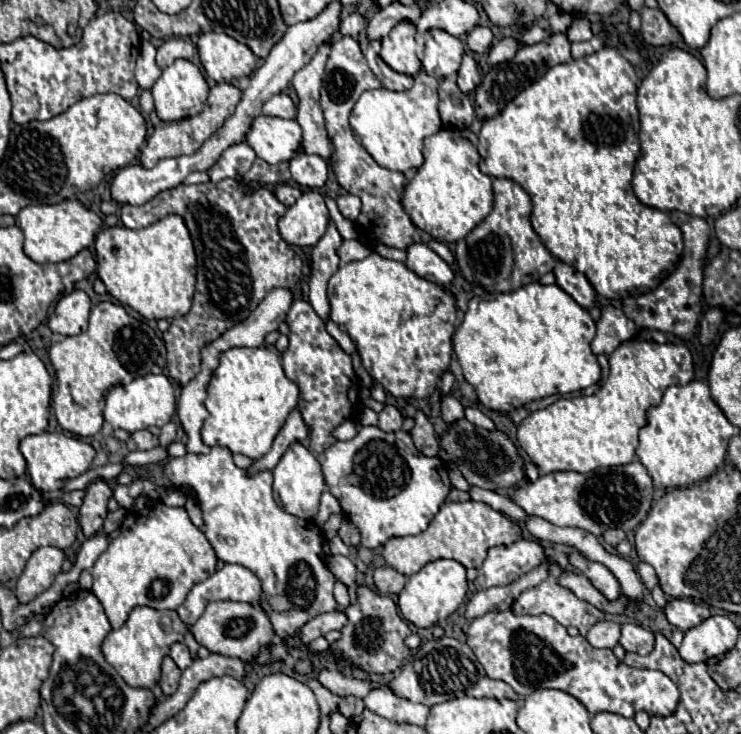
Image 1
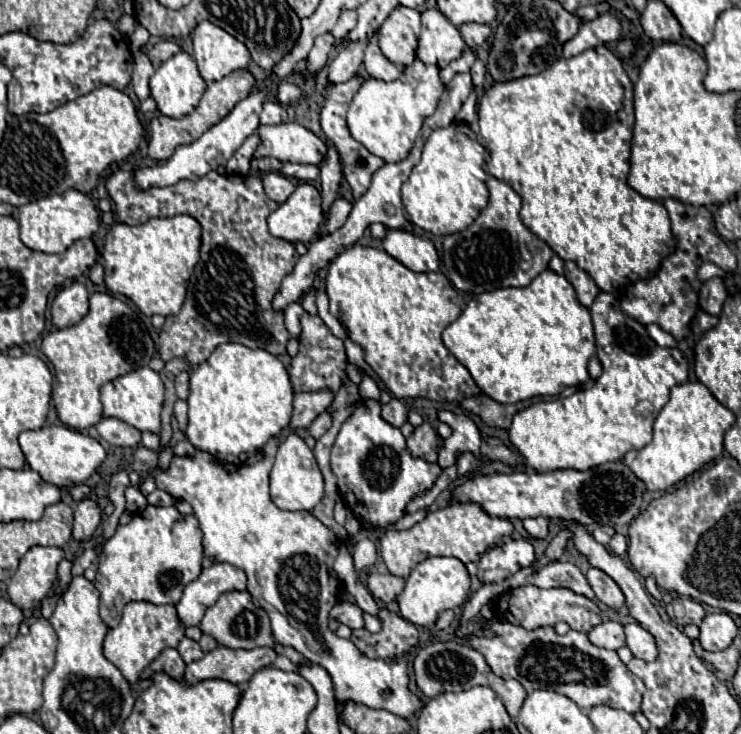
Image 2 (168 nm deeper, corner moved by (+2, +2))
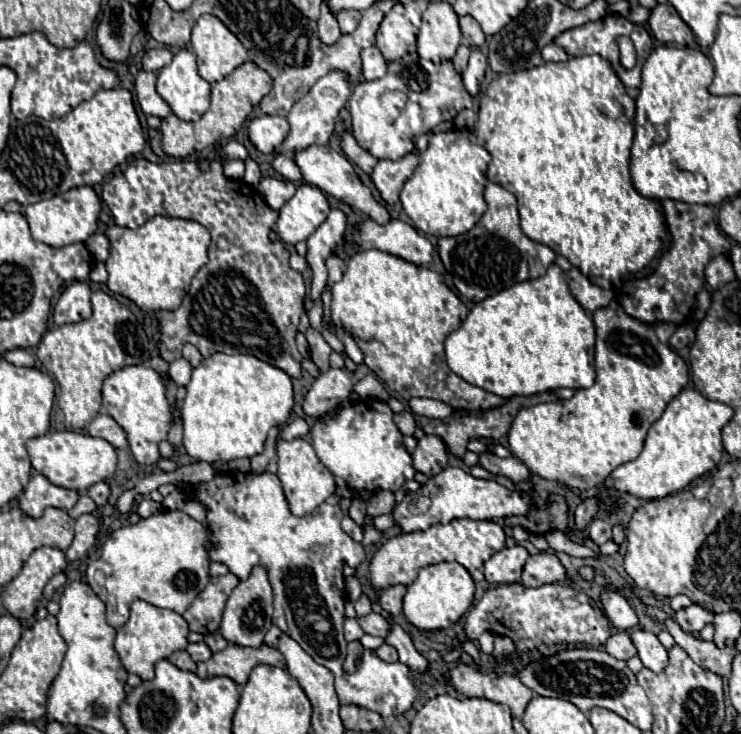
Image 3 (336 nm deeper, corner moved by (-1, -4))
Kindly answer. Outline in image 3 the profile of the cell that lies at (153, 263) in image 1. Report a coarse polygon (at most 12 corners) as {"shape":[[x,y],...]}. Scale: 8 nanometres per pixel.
{"shape":[[153,217],[109,227],[107,287],[145,313],[179,309],[209,231]]}

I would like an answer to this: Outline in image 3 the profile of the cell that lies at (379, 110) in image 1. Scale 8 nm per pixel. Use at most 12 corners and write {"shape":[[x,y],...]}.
{"shape":[[409,53],[357,83],[353,135],[399,161],[471,107],[453,63]]}

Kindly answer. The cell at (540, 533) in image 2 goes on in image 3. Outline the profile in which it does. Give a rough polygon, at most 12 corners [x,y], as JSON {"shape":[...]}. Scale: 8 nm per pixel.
{"shape":[[549,531],[547,543],[555,551],[575,557],[599,557],[585,545],[573,543],[563,531]]}

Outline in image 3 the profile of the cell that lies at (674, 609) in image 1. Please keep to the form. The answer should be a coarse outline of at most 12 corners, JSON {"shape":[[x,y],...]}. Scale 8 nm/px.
{"shape":[[689,605],[675,613],[687,633],[699,633],[713,621],[713,613]]}

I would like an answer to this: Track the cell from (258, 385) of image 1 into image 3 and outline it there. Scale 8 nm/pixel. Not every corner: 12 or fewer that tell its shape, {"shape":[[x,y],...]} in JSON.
{"shape":[[255,355],[193,369],[183,445],[199,461],[263,451],[291,377]]}

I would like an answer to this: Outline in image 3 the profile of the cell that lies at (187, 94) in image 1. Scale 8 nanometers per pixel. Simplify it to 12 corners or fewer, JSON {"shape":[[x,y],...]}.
{"shape":[[181,49],[159,71],[157,93],[179,119],[209,107],[211,87]]}

